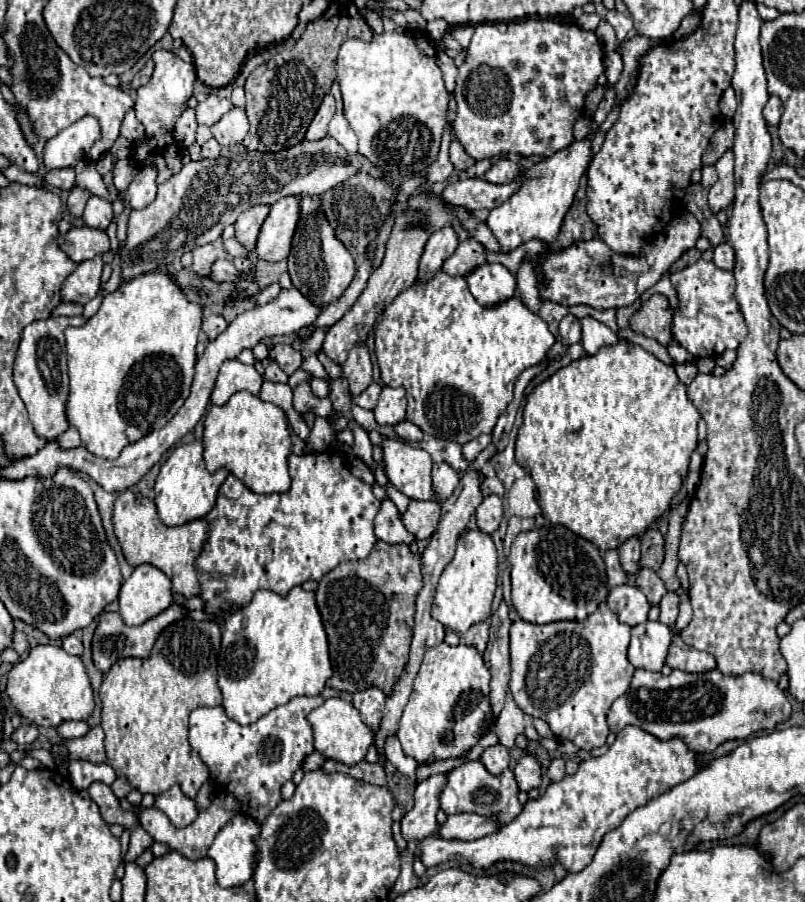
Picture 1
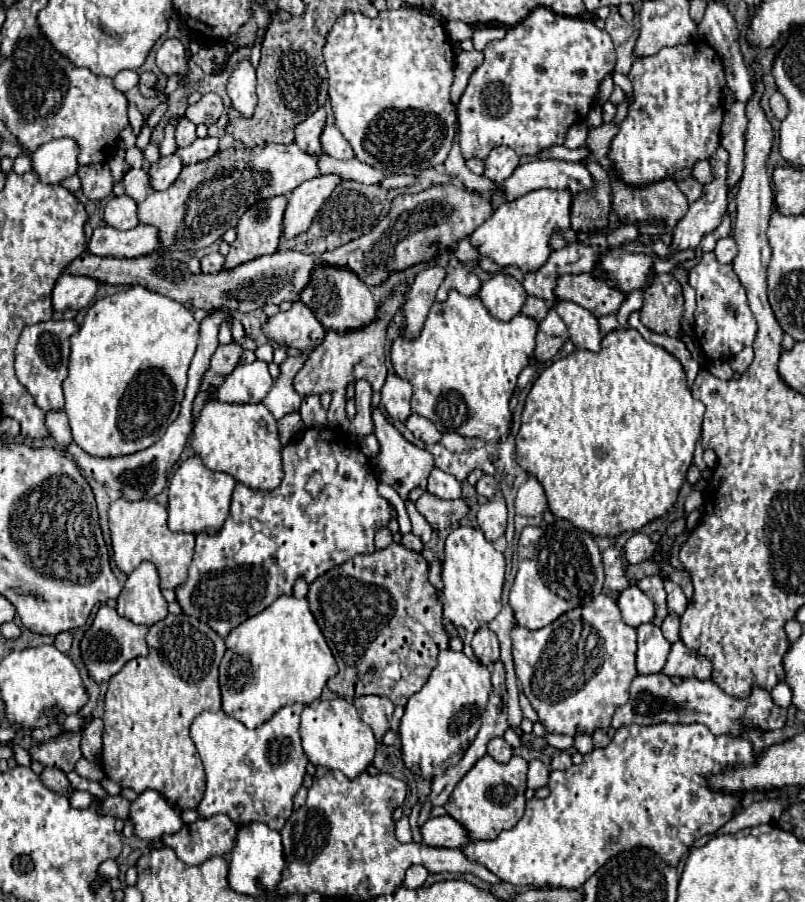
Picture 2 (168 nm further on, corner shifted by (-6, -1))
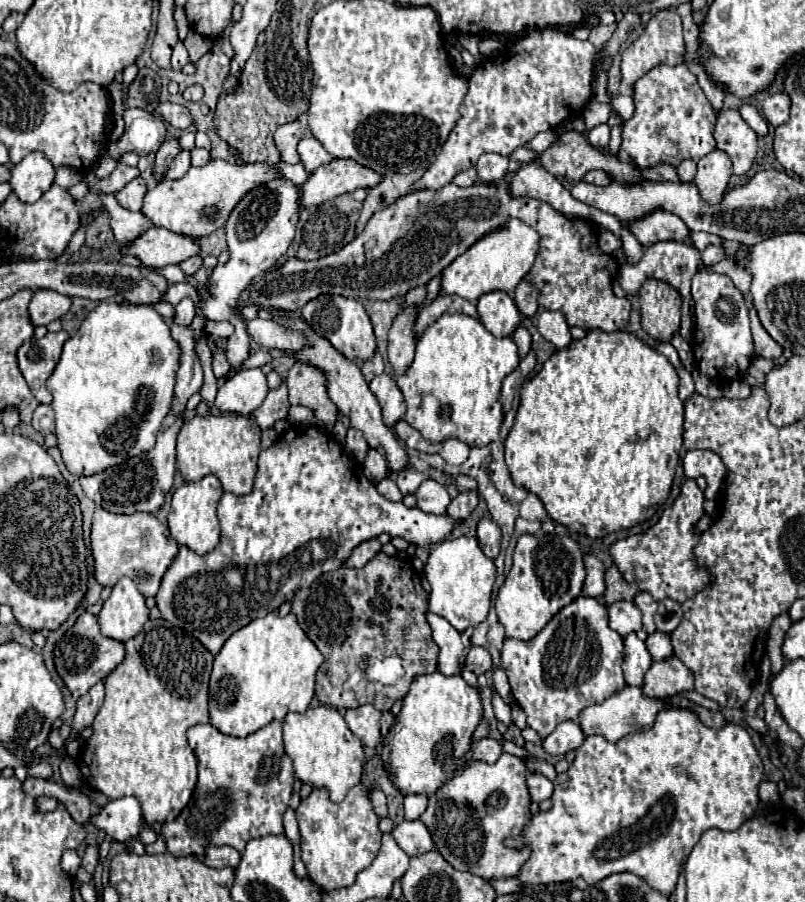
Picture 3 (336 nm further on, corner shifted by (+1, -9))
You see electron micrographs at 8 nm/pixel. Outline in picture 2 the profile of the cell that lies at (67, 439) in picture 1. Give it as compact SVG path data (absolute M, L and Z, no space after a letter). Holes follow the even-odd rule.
M48 411L46 413L46 419L44 419L50 435L56 439L58 447L64 449L64 443L70 443L72 441L72 433L70 433L70 427L68 427L68 417L64 411Z

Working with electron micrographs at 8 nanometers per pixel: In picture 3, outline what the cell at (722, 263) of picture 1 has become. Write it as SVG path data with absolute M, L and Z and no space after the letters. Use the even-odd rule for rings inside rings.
M709 245L709 247L701 253L701 261L703 261L705 265L715 265L715 263L719 263L719 261L723 261L723 259L725 259L725 251L723 251L723 247Z

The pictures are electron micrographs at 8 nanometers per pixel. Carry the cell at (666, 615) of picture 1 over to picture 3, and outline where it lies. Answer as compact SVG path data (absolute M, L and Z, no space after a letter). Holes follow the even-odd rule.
M655 631L653 635L647 637L647 649L653 657L653 661L661 661L673 655L673 645L671 645L671 637L663 631Z

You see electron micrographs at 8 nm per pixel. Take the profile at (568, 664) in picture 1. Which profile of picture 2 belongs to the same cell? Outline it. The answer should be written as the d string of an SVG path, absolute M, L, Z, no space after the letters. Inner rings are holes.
M600 593L588 605L576 607L560 615L548 627L528 631L524 627L512 629L512 655L516 677L524 695L530 699L540 723L548 733L576 735L576 731L592 733L596 727L608 731L612 711L628 701L628 689L636 671L636 629L622 621L620 609L610 595Z

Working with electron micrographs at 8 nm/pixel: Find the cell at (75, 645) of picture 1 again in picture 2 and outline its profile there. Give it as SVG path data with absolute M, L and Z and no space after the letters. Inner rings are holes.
M68 631L58 633L58 635L54 637L54 647L56 647L58 651L62 651L62 653L68 653L68 651L70 651L70 643L72 643L72 635L70 635Z

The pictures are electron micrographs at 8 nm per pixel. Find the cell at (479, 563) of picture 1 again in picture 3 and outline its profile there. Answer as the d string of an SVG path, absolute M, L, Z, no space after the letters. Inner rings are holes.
M461 535L437 543L425 563L425 577L431 585L429 611L445 617L459 633L487 619L487 611L491 607L491 589L495 583L495 565L483 555L475 537Z

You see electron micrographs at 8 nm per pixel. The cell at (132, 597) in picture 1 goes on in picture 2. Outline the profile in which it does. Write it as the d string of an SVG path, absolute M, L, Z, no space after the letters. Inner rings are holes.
M144 561L126 579L122 593L118 595L116 611L120 617L130 619L136 625L152 625L168 615L168 603L160 591L160 579L156 567Z

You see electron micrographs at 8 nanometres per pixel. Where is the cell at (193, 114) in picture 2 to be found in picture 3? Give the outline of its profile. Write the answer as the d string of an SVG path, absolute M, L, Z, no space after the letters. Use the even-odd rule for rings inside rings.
M161 103L157 111L163 115L165 121L169 121L175 129L187 129L195 123L191 111L183 105L173 105L173 103Z

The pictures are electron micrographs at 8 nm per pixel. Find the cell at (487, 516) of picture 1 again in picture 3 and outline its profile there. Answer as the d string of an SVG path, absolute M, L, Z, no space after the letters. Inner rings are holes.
M483 517L479 523L477 523L477 539L479 539L479 545L483 549L483 553L489 557L489 559L495 559L499 555L499 545L501 545L501 531L499 531L499 525L489 519L489 517Z

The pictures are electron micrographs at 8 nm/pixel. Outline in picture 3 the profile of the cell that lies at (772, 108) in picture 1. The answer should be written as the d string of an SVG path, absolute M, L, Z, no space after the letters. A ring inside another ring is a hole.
M785 93L769 95L763 101L763 115L769 125L783 125L789 119L789 97Z

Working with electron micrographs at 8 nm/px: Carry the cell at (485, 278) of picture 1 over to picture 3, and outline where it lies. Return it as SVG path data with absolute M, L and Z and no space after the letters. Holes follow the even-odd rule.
M505 291L483 293L477 301L477 313L485 329L497 337L513 335L513 331L521 325L521 313L517 311L511 295Z

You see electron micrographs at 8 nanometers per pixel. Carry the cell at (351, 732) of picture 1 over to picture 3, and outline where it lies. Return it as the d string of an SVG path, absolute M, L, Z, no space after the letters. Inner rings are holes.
M319 705L309 707L305 713L289 713L283 719L283 741L285 753L293 759L295 777L313 787L327 787L331 801L343 801L347 791L361 781L365 759L363 743L351 733L335 707Z

